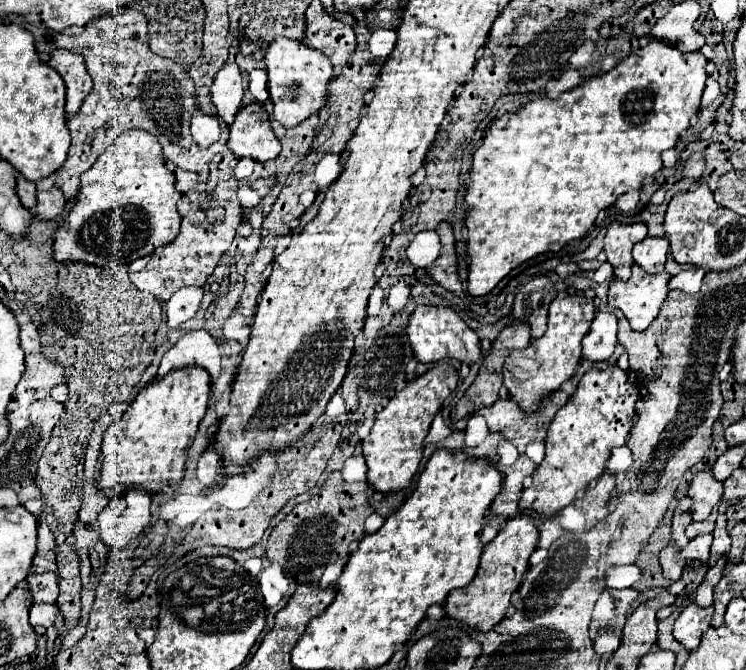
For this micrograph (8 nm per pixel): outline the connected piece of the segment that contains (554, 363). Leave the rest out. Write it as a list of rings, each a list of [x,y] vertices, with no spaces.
[[[568,295],[568,297],[556,297],[550,303],[548,313],[548,329],[540,339],[534,339],[526,349],[512,351],[508,359],[504,361],[504,385],[508,393],[518,401],[518,405],[530,413],[534,411],[540,401],[540,397],[548,395],[550,391],[556,391],[566,379],[570,379],[578,367],[578,361],[582,359],[582,337],[588,333],[590,323],[594,319],[596,307],[594,299],[584,295]]]

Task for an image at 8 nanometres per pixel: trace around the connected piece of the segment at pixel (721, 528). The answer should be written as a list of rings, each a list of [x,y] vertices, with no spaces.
[[[718,515],[716,529],[714,529],[712,535],[714,535],[714,543],[712,543],[712,553],[710,553],[708,565],[714,565],[730,549],[730,535],[728,535],[728,529],[726,529],[726,515]]]

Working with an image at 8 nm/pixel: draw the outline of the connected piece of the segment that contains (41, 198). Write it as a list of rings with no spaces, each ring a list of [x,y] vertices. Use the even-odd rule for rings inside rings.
[[[52,187],[50,191],[42,191],[36,195],[36,207],[34,217],[40,221],[52,221],[56,219],[66,205],[66,199],[58,187]]]

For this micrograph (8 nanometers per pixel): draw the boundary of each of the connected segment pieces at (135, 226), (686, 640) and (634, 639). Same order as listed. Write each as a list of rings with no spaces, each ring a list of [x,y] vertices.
[[[142,129],[122,131],[116,141],[96,159],[96,163],[82,175],[76,205],[56,233],[54,259],[60,263],[84,261],[100,267],[126,267],[130,261],[154,253],[158,247],[174,241],[182,219],[178,211],[180,197],[182,193],[176,189],[176,175],[166,167],[158,139]]]
[[[690,603],[680,617],[674,623],[674,637],[688,649],[696,649],[700,645],[702,633],[710,627],[712,619],[712,607],[698,607],[696,603]]]
[[[642,603],[626,621],[622,643],[644,643],[644,647],[652,647],[656,643],[658,633],[658,619],[656,609],[646,607],[648,603]]]

